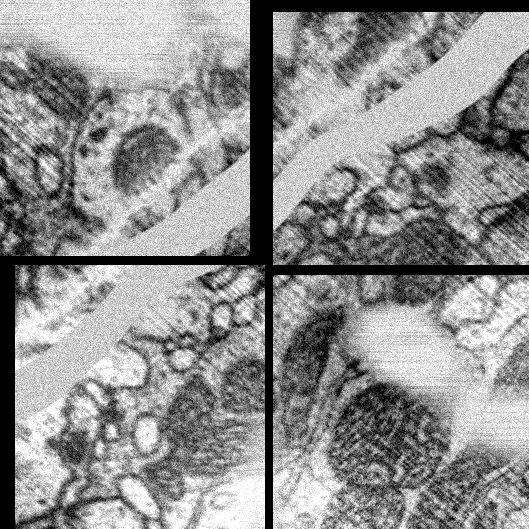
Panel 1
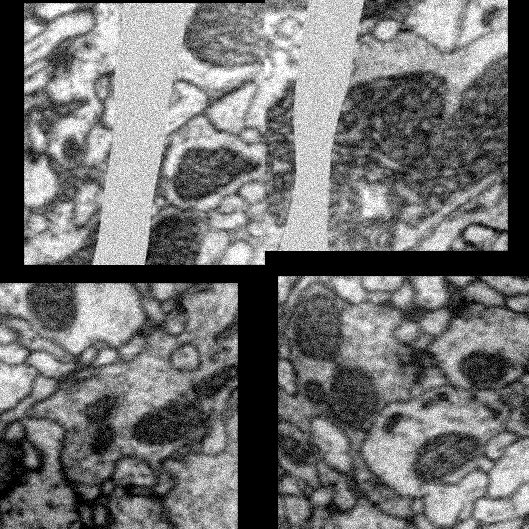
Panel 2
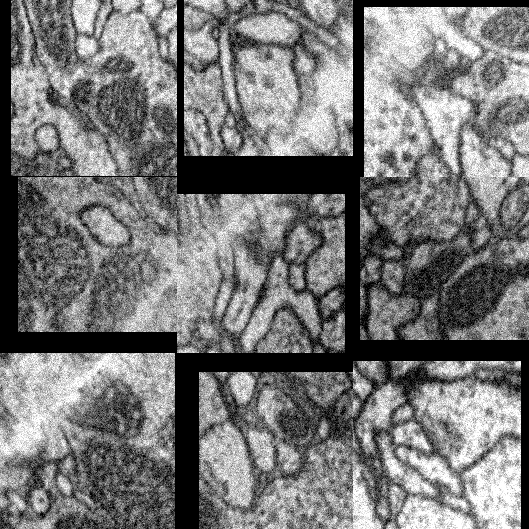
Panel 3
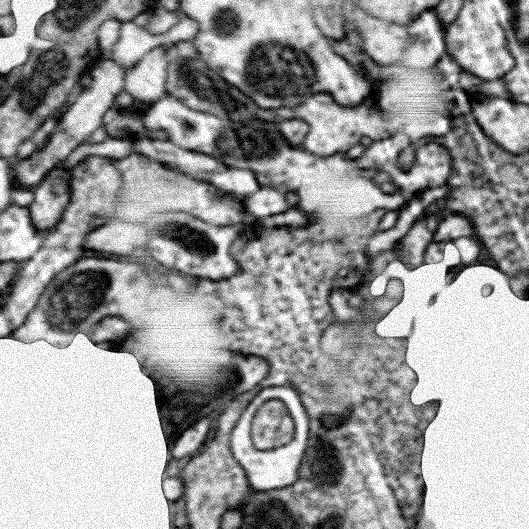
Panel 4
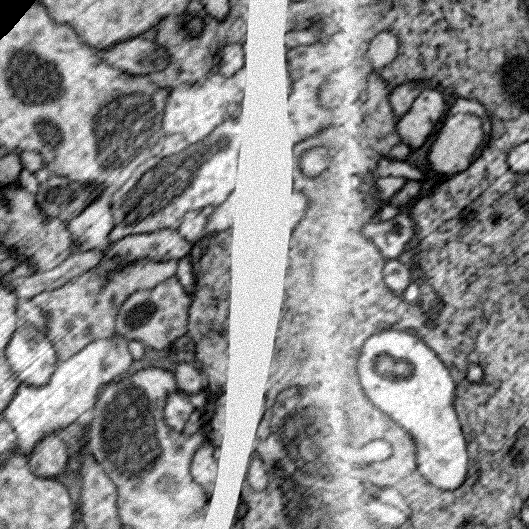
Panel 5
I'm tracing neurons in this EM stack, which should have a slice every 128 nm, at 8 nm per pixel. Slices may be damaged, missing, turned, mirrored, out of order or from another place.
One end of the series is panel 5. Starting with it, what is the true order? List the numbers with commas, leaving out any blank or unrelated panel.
5, 4, 3, 1, 2

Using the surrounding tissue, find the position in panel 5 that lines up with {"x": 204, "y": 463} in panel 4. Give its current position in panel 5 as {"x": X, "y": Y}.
{"x": 378, "y": 442}

